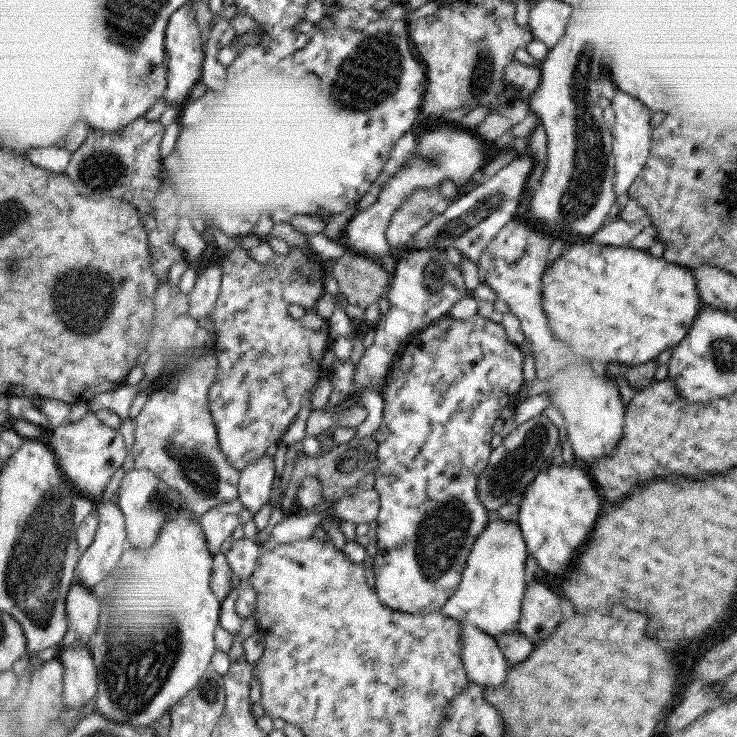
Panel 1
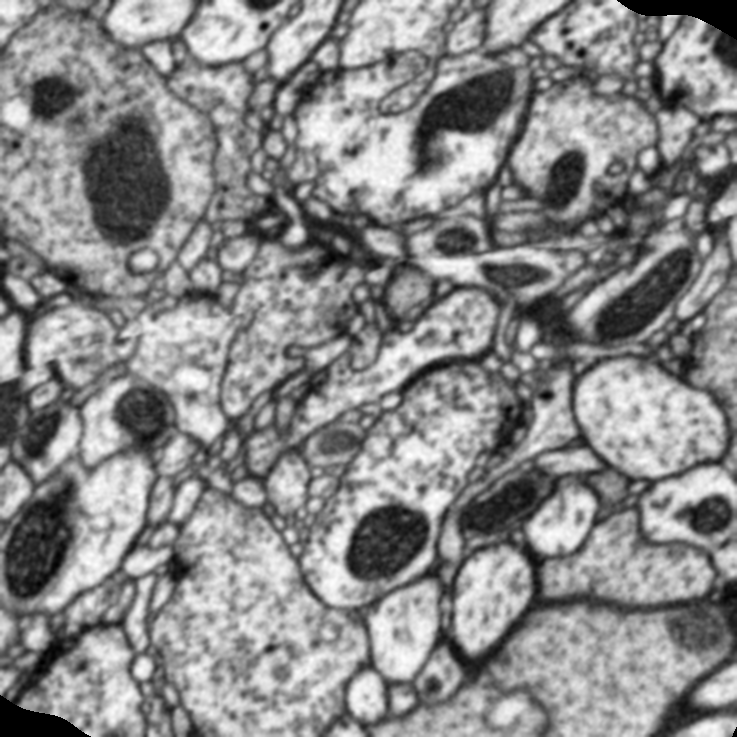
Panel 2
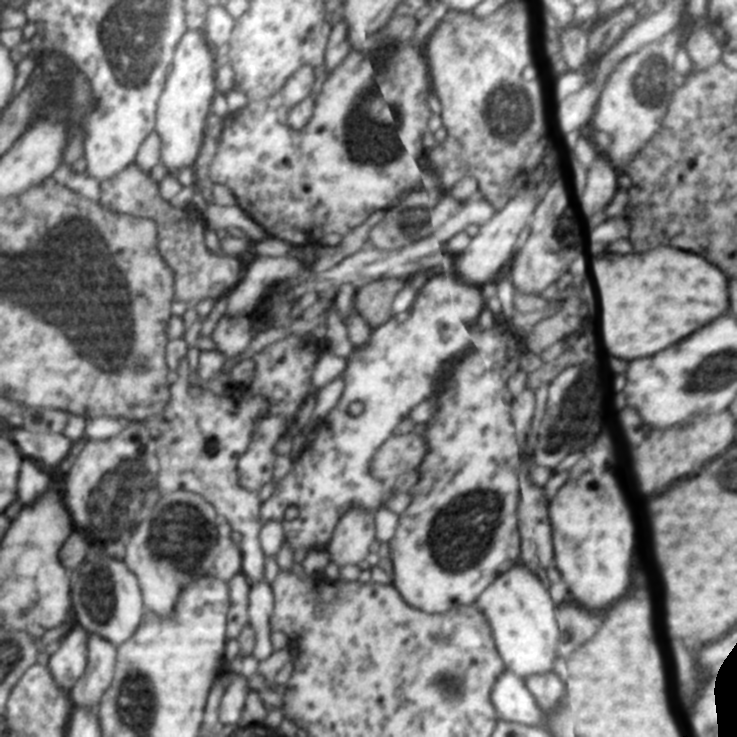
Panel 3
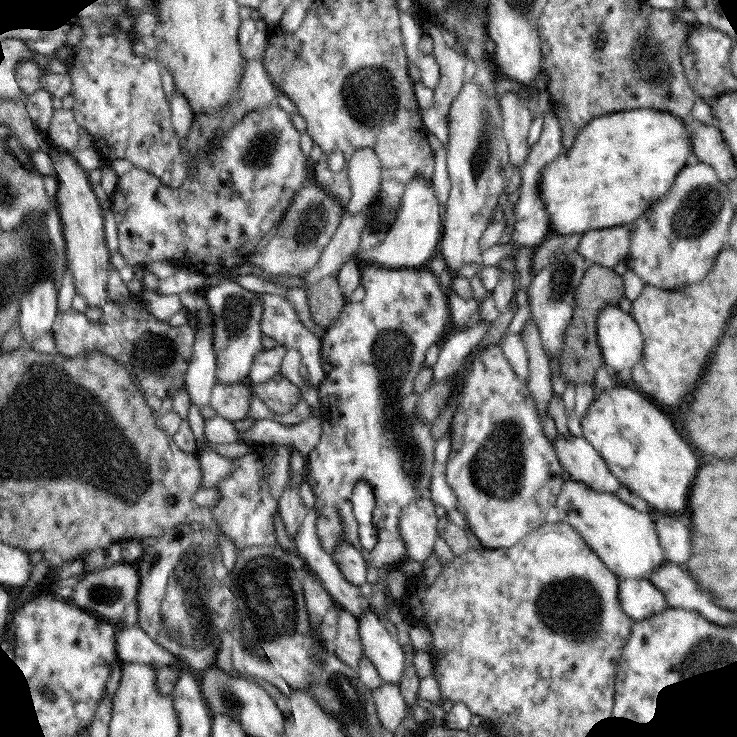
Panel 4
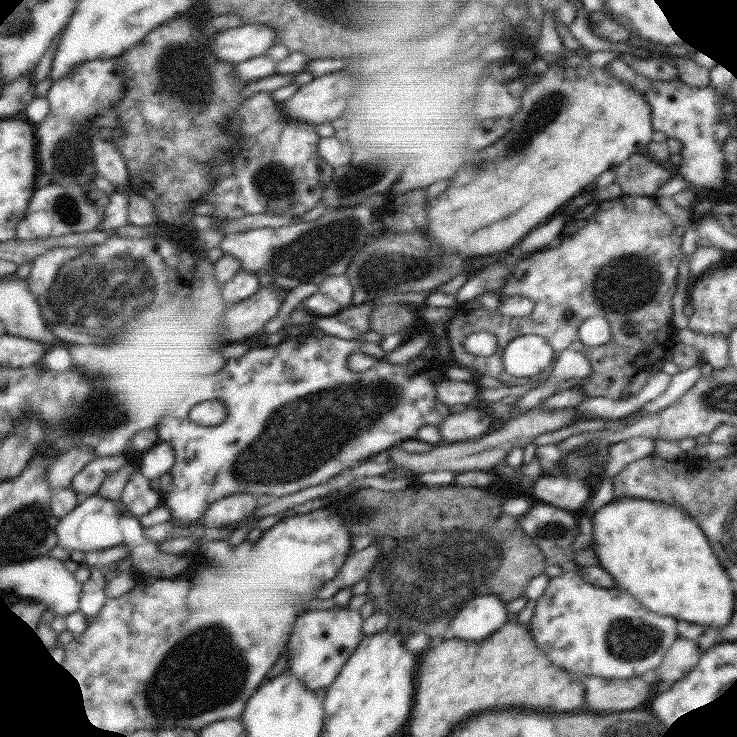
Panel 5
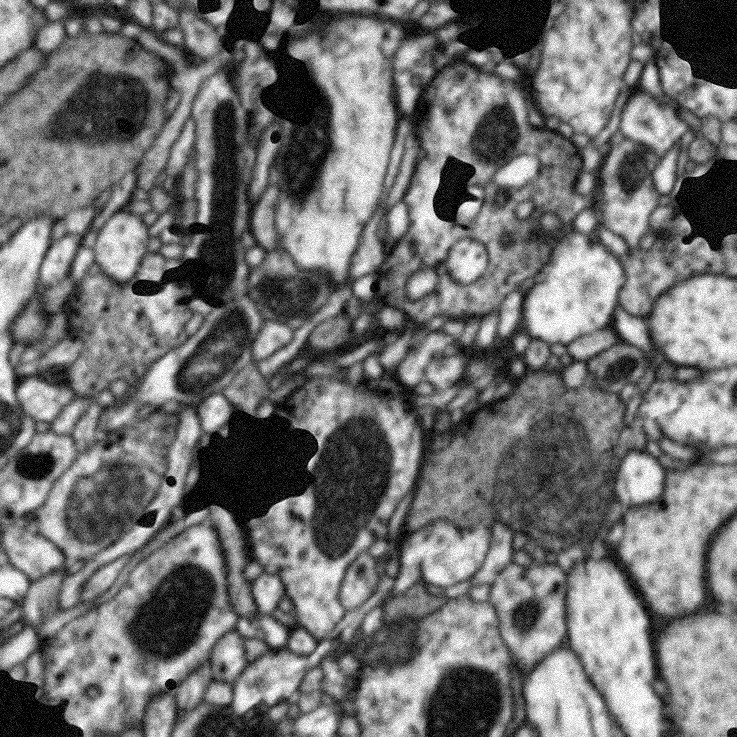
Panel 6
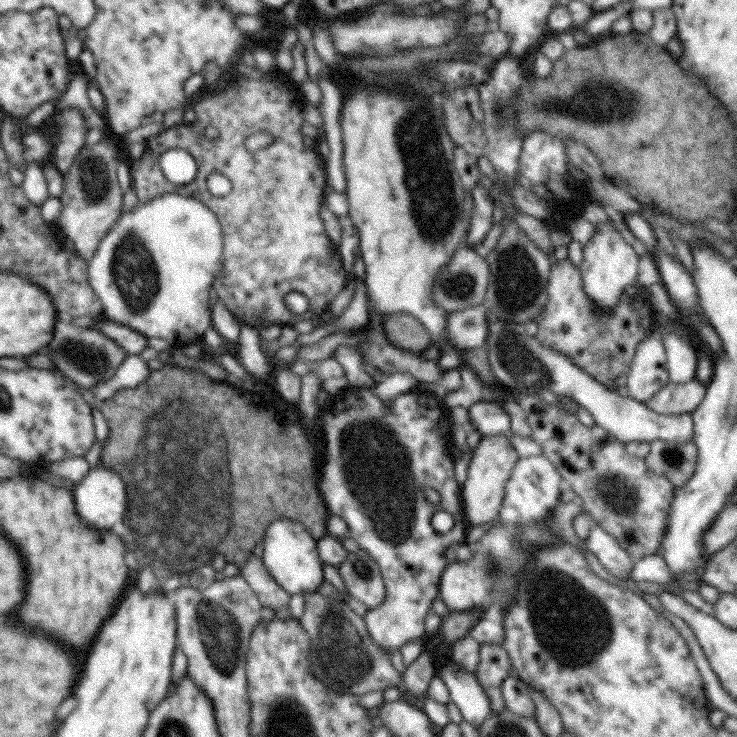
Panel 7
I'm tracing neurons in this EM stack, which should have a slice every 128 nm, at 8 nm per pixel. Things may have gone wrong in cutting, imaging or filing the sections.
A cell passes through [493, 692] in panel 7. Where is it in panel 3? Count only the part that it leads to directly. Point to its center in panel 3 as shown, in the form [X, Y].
[238, 621]

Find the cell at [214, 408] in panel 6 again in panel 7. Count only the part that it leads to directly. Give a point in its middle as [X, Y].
[488, 417]

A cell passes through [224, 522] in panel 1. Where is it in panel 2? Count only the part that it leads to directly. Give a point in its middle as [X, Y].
[178, 455]

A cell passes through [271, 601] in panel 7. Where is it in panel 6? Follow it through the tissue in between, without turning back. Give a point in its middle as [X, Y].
[501, 553]

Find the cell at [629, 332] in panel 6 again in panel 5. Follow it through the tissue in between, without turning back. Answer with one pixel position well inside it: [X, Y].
[623, 454]

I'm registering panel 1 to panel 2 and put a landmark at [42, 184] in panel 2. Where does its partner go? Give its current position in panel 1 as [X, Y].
[5, 329]

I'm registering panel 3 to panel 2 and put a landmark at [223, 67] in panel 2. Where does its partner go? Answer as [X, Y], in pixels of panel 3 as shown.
[131, 156]

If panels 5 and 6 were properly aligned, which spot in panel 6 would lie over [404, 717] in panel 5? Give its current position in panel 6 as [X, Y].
[641, 593]

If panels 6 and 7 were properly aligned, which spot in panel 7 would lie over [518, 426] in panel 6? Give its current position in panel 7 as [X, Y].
[207, 417]

